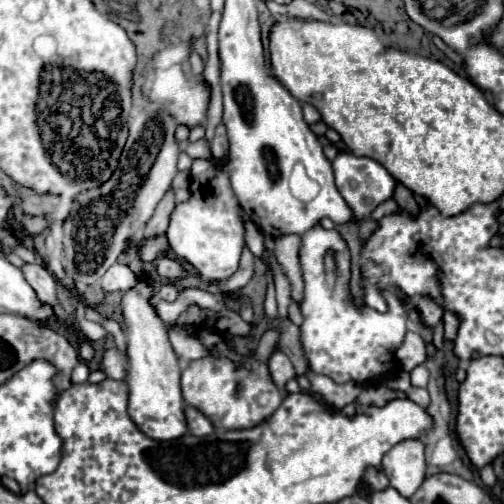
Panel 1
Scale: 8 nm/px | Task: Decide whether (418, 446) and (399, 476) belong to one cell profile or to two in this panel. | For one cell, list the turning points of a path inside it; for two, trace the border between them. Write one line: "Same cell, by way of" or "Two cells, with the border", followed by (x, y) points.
Same cell, by way of (402, 457)

